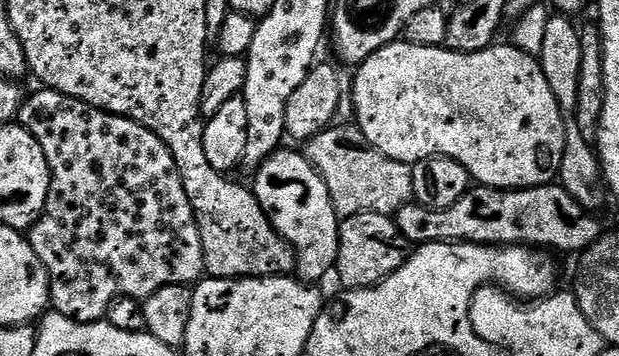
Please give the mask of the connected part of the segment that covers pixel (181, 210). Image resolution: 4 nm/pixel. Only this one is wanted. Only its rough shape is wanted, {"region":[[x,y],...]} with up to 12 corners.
{"region":[[38,88],[28,231],[53,313],[101,322],[203,277],[170,150]]}

